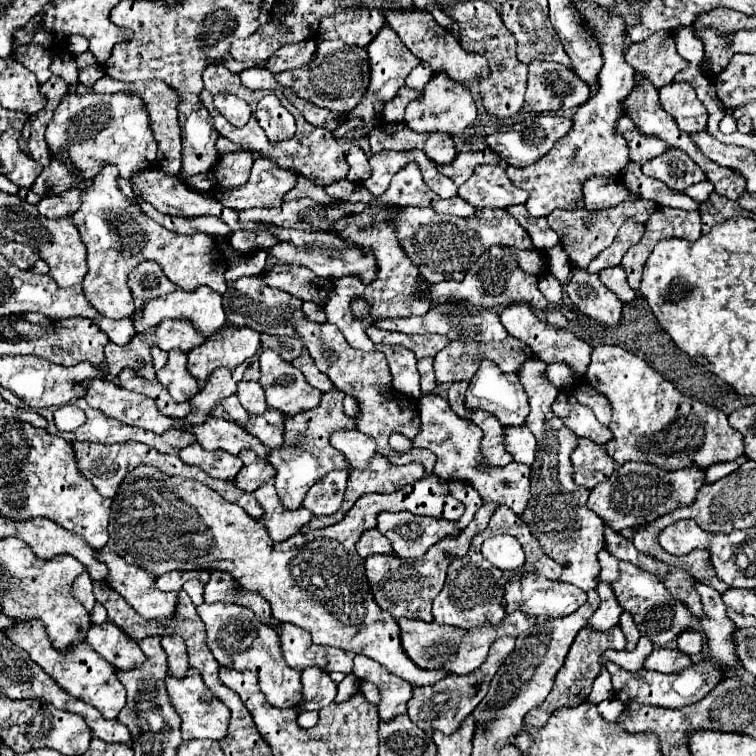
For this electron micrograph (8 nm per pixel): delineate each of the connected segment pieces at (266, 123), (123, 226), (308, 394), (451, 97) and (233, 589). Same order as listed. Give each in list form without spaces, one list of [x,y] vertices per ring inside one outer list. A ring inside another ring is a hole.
[[[269,94],[259,100],[255,118],[271,142],[285,140],[295,134],[295,118],[289,114],[287,108],[281,106],[275,94]]]
[[[105,166],[95,180],[81,182],[87,186],[79,210],[71,216],[77,226],[83,244],[87,246],[89,272],[83,280],[83,292],[87,300],[107,318],[127,318],[133,314],[133,298],[127,286],[129,272],[143,260],[153,260],[163,268],[163,274],[183,290],[193,290],[195,286],[209,286],[219,294],[225,294],[227,282],[227,260],[217,248],[215,238],[209,234],[191,234],[181,236],[165,230],[153,222],[137,202],[127,202],[123,192],[117,186],[119,172],[115,166]]]
[[[263,350],[259,356],[261,378],[267,406],[287,416],[309,412],[319,406],[323,392],[313,388],[305,376],[285,362],[275,350]]]
[[[435,74],[423,88],[421,96],[407,104],[403,122],[415,132],[429,132],[429,134],[443,132],[453,136],[453,134],[461,134],[467,126],[471,126],[475,122],[475,116],[477,116],[477,108],[469,90],[463,90],[463,86],[451,82],[447,74]]]
[[[211,570],[211,578],[205,584],[205,602],[231,602],[245,608],[255,610],[259,620],[269,626],[271,622],[271,606],[269,602],[259,594],[251,592],[239,586],[239,582],[229,574],[227,570]]]

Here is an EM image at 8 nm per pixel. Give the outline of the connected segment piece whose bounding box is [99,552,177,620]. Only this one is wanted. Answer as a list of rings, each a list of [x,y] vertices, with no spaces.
[[[99,552],[99,558],[109,568],[109,586],[119,592],[125,602],[145,620],[155,618],[173,618],[177,612],[177,596],[155,590],[155,576],[139,570],[139,566],[131,566],[123,560],[123,556],[115,552]]]

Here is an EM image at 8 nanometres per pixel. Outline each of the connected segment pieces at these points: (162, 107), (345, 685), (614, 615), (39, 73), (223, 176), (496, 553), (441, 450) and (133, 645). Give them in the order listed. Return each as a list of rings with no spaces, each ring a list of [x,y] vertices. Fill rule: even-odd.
[[[103,74],[93,86],[85,86],[79,84],[77,86],[77,94],[91,94],[91,92],[105,92],[105,94],[113,94],[113,92],[121,92],[121,94],[137,94],[143,100],[145,110],[149,112],[149,120],[151,120],[151,130],[153,136],[159,144],[159,154],[157,154],[157,170],[175,176],[181,170],[181,130],[177,124],[177,94],[175,90],[171,90],[165,82],[135,82],[135,84],[125,84],[119,80],[113,80],[111,76]]]
[[[347,674],[345,678],[343,678],[343,682],[339,684],[339,692],[337,692],[337,702],[343,702],[343,700],[347,700],[347,698],[351,698],[349,694],[351,692],[357,692],[357,678],[353,676],[353,674]]]
[[[599,582],[597,592],[599,592],[599,598],[601,598],[601,604],[595,610],[595,614],[587,620],[587,626],[597,630],[597,632],[611,630],[613,626],[617,626],[623,608],[619,606],[619,602],[617,602],[617,598],[615,598],[615,594],[613,594],[613,590],[607,582]]]
[[[31,44],[17,46],[13,50],[11,58],[17,60],[19,64],[23,64],[27,70],[31,70],[41,84],[45,84],[49,80],[49,76],[51,76],[51,72],[49,72],[51,54],[49,54],[47,48],[43,48],[43,46],[31,46]]]
[[[237,150],[223,154],[223,158],[213,168],[213,176],[223,188],[239,188],[247,182],[253,166],[253,156],[247,150]]]
[[[497,534],[487,538],[487,542],[483,542],[481,546],[481,554],[499,570],[509,572],[517,572],[525,562],[525,554],[519,540],[509,534]]]
[[[425,394],[419,398],[419,418],[421,418],[421,430],[413,438],[415,448],[429,448],[437,456],[435,474],[445,482],[467,482],[471,484],[483,504],[495,502],[509,506],[517,516],[523,516],[523,510],[527,508],[527,502],[531,498],[531,468],[525,464],[511,462],[505,468],[499,466],[487,466],[481,460],[481,440],[483,432],[477,424],[471,420],[463,420],[455,416],[455,412],[449,410],[447,400],[435,394]]]
[[[113,622],[93,624],[87,632],[87,644],[117,670],[133,670],[147,660],[139,644]]]

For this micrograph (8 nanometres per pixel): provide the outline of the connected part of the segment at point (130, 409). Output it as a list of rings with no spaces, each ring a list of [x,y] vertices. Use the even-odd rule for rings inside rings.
[[[85,380],[81,382],[85,388],[85,400],[91,408],[101,410],[109,418],[115,418],[119,422],[139,426],[151,432],[161,434],[163,430],[169,430],[173,426],[181,426],[181,422],[161,416],[155,402],[143,394],[129,392],[111,380]]]

